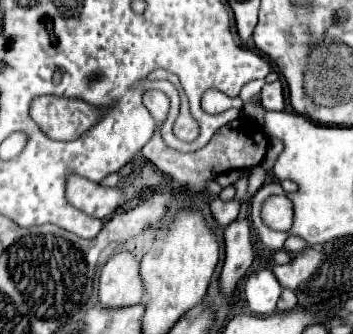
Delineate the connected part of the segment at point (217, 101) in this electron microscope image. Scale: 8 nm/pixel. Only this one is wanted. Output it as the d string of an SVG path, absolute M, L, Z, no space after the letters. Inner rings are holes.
M209 89L209 91L205 91L205 95L201 97L201 109L205 111L205 113L223 113L225 109L231 109L231 107L235 107L235 109L241 109L243 107L243 103L241 103L241 99L239 97L227 97L225 93L221 93L221 91L217 91L217 89Z

